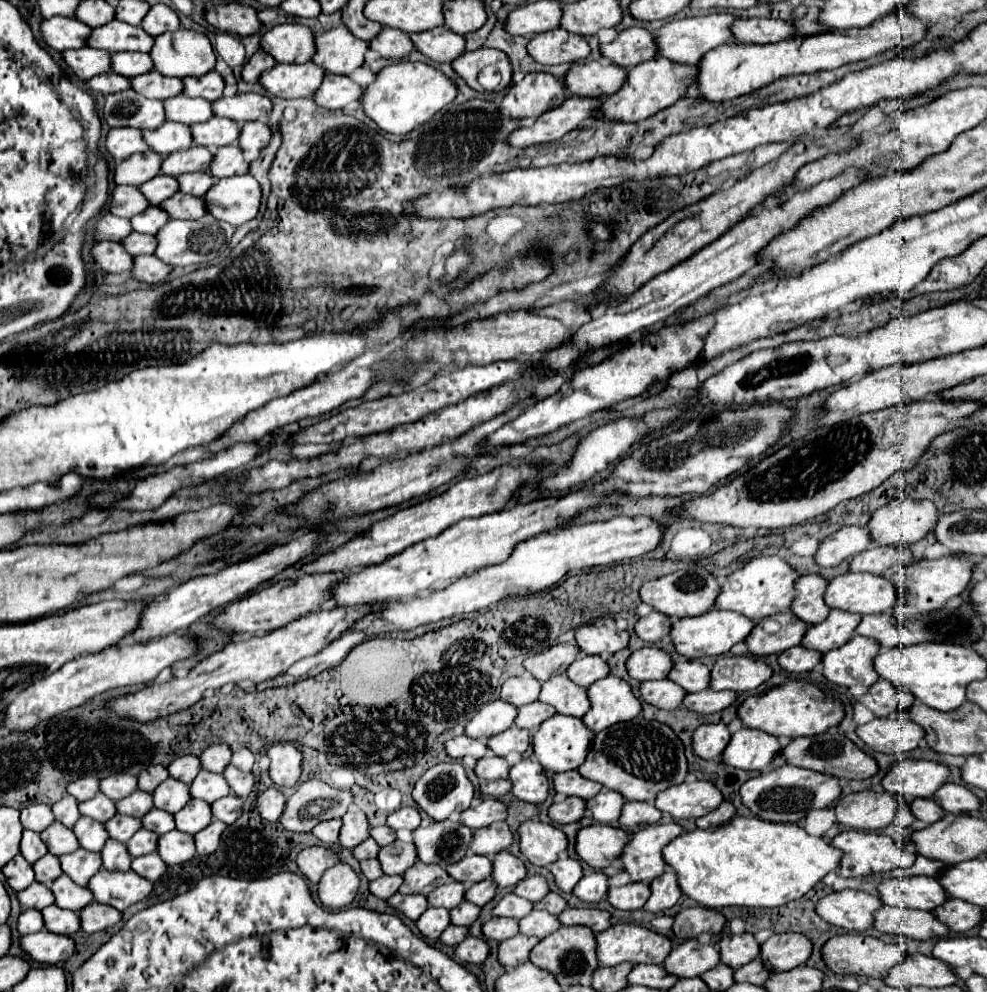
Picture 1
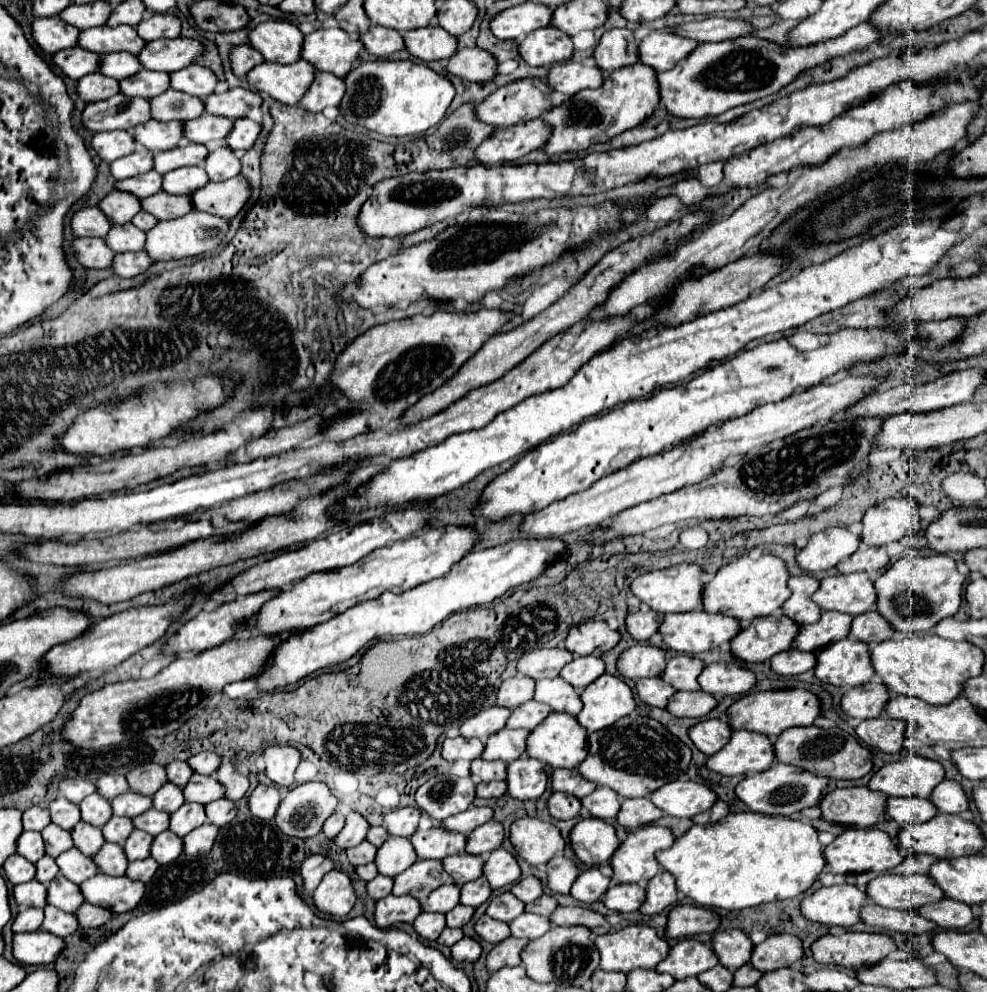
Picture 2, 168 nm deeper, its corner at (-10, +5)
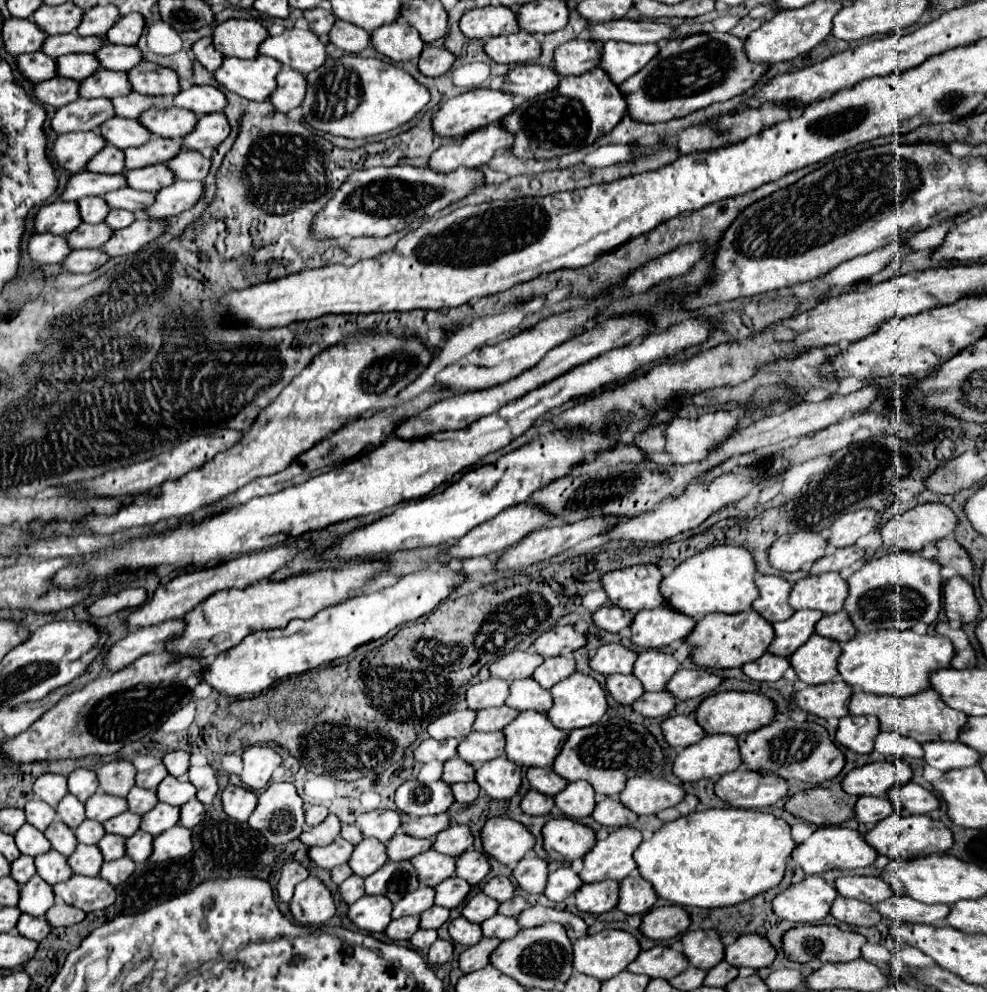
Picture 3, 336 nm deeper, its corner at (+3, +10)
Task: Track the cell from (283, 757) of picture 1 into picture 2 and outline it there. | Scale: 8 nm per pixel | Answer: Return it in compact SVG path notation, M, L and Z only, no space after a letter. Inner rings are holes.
M267 746L263 750L265 760L265 774L277 786L291 786L295 768L299 766L301 754L297 748L291 746Z

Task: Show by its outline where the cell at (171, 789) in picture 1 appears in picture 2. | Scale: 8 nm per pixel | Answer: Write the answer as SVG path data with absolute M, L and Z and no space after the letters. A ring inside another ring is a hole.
M171 782L161 786L161 790L157 790L157 794L153 796L153 808L167 812L167 814L173 814L183 802L185 802L185 798L183 798L181 788L173 786Z

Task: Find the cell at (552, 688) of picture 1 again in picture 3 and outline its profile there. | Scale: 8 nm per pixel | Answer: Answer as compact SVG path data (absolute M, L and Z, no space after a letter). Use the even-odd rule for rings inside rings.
M528 677L510 683L506 705L520 711L548 711L552 707L552 695L548 689L540 687L536 681L532 681L532 677Z

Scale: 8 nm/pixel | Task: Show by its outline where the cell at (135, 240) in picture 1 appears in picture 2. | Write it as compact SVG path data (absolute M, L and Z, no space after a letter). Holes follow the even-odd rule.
M131 222L127 224L113 224L109 234L105 236L105 244L113 252L133 252L143 250L145 244L145 232L135 228Z

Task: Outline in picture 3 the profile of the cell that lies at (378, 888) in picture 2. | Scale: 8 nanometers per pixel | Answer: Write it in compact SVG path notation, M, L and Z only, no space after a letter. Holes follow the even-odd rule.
M358 875L348 877L348 879L340 885L340 893L342 893L342 899L344 899L348 905L354 903L356 899L360 899L360 897L366 895L366 893L364 893L364 879L358 877Z

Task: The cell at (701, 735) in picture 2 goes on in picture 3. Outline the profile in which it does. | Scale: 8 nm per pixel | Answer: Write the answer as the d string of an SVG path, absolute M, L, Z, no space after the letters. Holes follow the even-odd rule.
M694 715L668 717L660 727L672 747L688 747L706 735L706 731L696 723Z

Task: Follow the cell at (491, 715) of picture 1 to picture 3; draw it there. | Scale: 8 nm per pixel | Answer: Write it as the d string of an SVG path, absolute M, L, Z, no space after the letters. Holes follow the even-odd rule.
M472 709L446 713L428 725L428 735L434 739L450 739L450 737L464 739L472 731L474 721L476 721L476 711Z

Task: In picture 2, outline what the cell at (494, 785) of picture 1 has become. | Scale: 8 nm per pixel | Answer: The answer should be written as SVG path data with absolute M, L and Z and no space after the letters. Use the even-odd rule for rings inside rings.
M503 780L501 782L481 782L477 784L475 792L477 792L477 798L501 798L507 792L507 786Z

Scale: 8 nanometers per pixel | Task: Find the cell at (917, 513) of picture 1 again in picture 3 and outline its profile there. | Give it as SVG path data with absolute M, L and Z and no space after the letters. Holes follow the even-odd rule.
M860 509L842 515L832 523L830 545L832 547L848 547L854 545L862 535L868 535L878 527L878 511L874 509Z

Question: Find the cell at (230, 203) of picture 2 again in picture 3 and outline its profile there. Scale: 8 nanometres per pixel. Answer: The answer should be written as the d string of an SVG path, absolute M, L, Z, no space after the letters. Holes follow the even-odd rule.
M174 181L174 185L164 187L162 191L156 193L156 205L152 205L152 209L146 209L144 213L152 213L152 217L180 215L180 213L192 209L202 197L204 197L204 185L200 181Z

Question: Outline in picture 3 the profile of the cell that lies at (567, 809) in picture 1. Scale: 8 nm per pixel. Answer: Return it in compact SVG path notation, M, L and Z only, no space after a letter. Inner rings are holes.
M528 791L526 797L522 799L520 807L528 815L548 815L554 807L554 797L538 793L538 791Z

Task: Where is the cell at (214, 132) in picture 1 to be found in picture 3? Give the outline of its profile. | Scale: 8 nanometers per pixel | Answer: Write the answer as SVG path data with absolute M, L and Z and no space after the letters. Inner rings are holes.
M148 109L140 115L140 121L146 129L160 137L180 139L186 137L186 133L192 133L198 125L198 117L194 113L188 113L188 109Z

